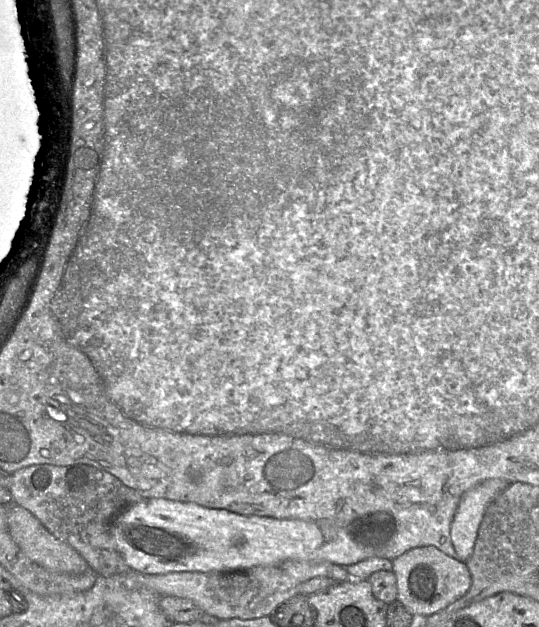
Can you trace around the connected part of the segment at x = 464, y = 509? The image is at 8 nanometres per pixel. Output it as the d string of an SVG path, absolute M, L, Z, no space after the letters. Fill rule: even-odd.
M491 478L462 495L450 526L451 541L459 560L466 562L471 557L487 506L508 484L503 479Z

